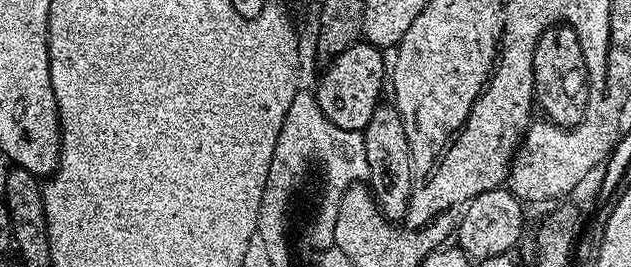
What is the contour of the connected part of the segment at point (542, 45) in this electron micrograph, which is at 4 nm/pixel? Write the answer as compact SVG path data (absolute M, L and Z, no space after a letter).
M558 25L549 27L538 39L532 57L534 70L534 101L547 120L562 128L577 126L585 116L588 105L590 74L586 68L580 37L570 27Z

